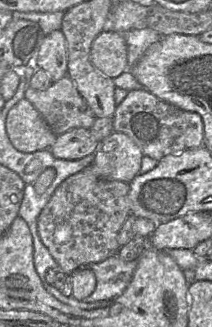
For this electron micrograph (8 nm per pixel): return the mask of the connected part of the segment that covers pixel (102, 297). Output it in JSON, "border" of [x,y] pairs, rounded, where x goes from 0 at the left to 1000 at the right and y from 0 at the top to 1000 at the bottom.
{"border":[[[557,777],[425,810],[453,844],[453,878],[396,920],[439,927],[538,917],[585,893],[618,862],[642,817],[646,795],[585,798],[557,786]]]}

